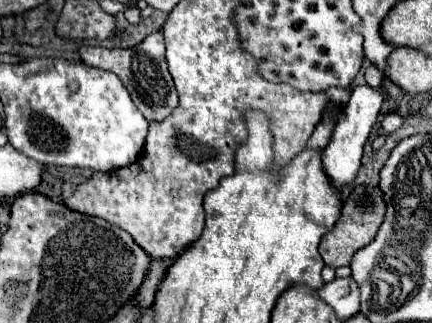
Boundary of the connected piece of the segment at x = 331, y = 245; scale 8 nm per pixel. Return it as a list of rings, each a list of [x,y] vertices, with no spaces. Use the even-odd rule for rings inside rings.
[[[356,185],[342,207],[340,219],[336,221],[332,231],[328,231],[320,241],[320,255],[322,255],[324,263],[332,269],[350,265],[352,255],[356,251],[360,251],[362,247],[366,247],[368,243],[372,243],[372,239],[376,237],[376,233],[384,221],[384,215],[386,215],[386,203],[384,203],[384,193],[380,191],[380,187]]]

